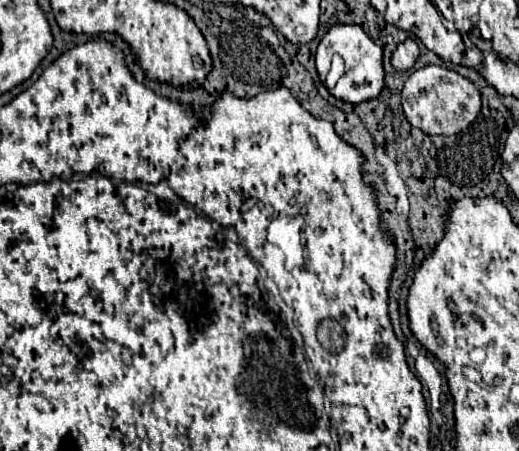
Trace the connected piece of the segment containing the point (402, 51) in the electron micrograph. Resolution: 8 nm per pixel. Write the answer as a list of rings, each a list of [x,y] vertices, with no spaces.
[[[407,39],[395,49],[391,63],[399,71],[407,71],[407,69],[411,69],[415,65],[417,59],[419,59],[419,47],[417,47],[417,43],[413,39]]]

